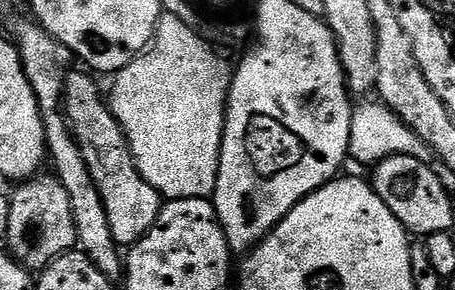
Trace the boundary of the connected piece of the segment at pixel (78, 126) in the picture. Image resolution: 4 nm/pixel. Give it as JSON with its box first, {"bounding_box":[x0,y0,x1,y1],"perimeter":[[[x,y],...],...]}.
{"bounding_box":[64,71,164,246],"perimeter":[[[89,71],[74,72],[65,77],[64,111],[66,123],[74,141],[88,162],[92,182],[100,190],[104,210],[108,214],[108,226],[112,226],[112,238],[120,246],[132,246],[148,230],[154,228],[160,214],[164,197],[140,174],[134,161],[134,155],[118,120],[110,113],[109,103],[104,99],[104,92],[98,89],[95,77]]]}

